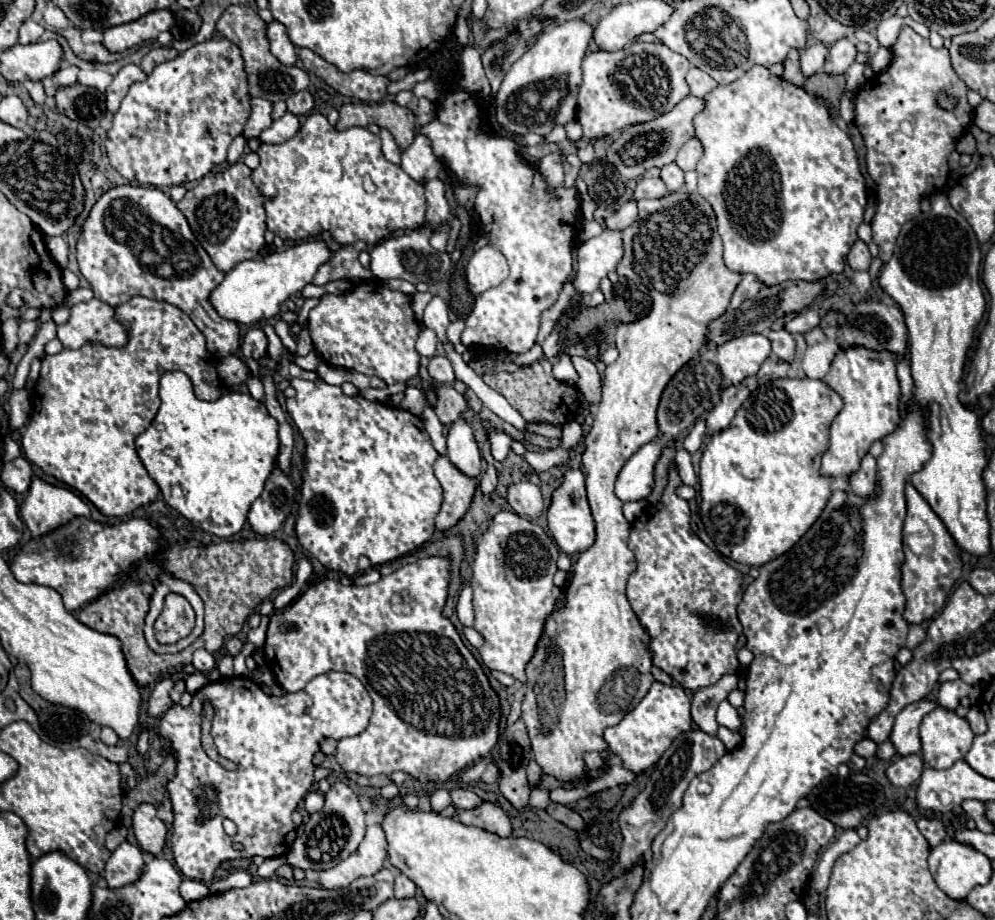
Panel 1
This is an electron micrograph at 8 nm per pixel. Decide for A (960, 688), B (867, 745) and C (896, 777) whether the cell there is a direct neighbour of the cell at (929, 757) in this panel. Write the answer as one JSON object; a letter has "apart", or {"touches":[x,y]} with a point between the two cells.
{"A":{"touches":[945,708]},"B":"apart","C":{"touches":[921,759]}}

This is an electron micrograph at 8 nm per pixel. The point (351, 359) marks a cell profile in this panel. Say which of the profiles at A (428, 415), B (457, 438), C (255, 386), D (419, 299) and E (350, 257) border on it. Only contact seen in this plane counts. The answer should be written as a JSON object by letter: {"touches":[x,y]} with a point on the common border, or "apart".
{"A":"apart","B":"apart","C":"apart","D":{"touches":[414,311]},"E":{"touches":[363,281]}}

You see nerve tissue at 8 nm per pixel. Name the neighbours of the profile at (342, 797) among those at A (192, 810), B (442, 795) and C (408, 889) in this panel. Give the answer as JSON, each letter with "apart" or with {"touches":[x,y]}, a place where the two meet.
{"A":{"touches":[293,842]},"B":"apart","C":"apart"}

